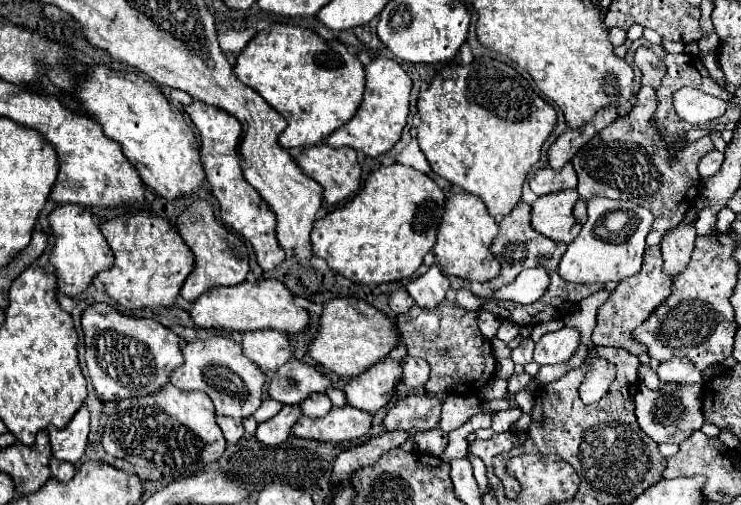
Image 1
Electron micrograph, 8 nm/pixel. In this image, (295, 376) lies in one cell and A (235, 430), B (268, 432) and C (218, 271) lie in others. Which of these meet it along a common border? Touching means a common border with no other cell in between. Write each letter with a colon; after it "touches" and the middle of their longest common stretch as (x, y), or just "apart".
A: apart
B: touches (291, 404)
C: apart

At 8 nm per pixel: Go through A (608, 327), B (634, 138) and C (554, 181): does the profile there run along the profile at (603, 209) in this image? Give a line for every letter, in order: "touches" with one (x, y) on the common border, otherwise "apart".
A: touches (640, 269)
B: touches (620, 199)
C: apart

